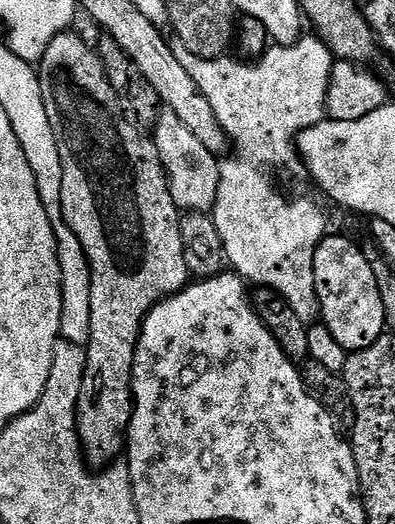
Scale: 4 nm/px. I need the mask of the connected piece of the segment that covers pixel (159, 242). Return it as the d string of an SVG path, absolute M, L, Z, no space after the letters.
M74 31L56 35L48 44L47 50L36 65L40 79L40 91L44 99L44 111L48 111L48 123L52 123L52 135L56 135L56 147L60 147L60 167L64 167L64 184L60 187L60 207L62 218L68 227L72 227L72 235L80 239L80 247L84 247L84 255L88 259L90 278L92 279L92 327L90 341L84 346L86 351L86 370L84 383L80 387L78 400L81 412L78 414L78 440L82 442L82 452L85 460L94 467L105 467L117 462L124 453L124 434L129 430L130 420L134 414L134 356L138 340L142 334L142 320L153 311L166 297L171 297L181 289L185 289L191 280L188 263L184 263L184 243L180 235L180 210L170 194L170 178L167 177L158 148L154 145L153 136L146 137L141 128L128 116L124 102L118 92L112 87L104 63L100 63L100 55L93 44L90 45L82 37L77 37Z

